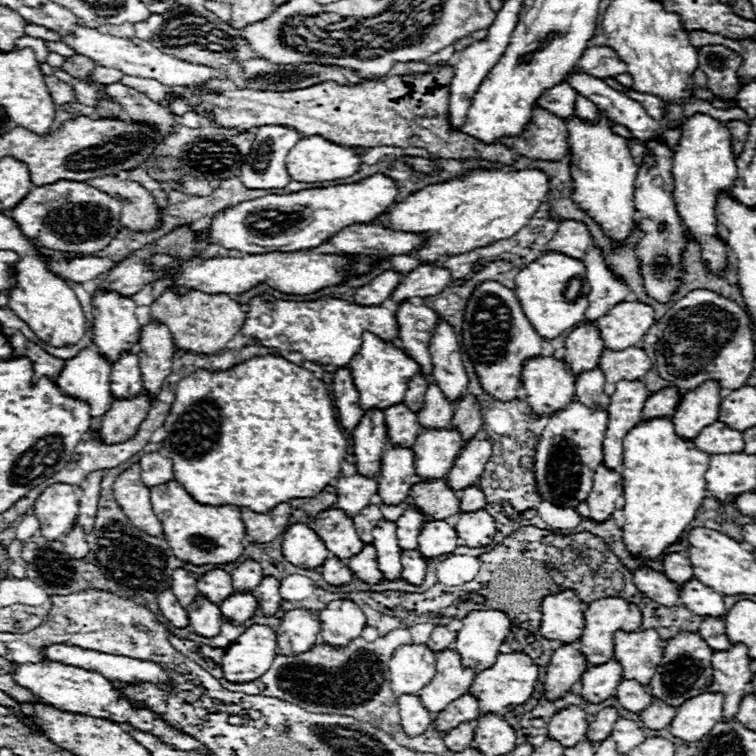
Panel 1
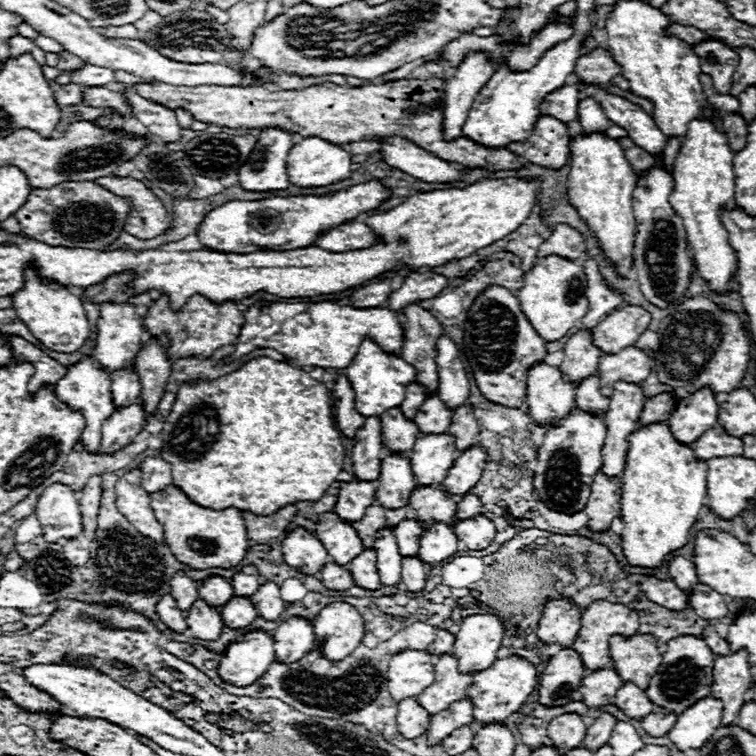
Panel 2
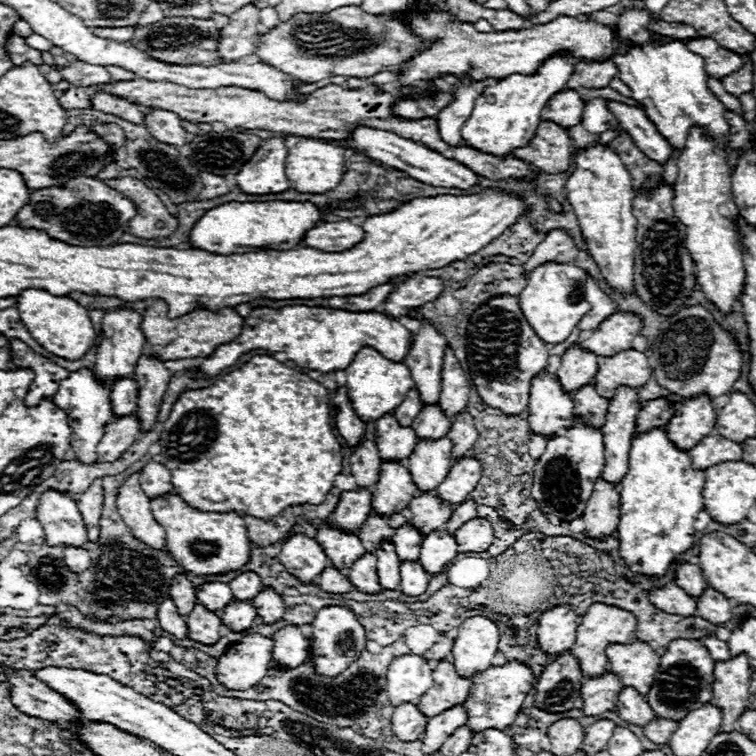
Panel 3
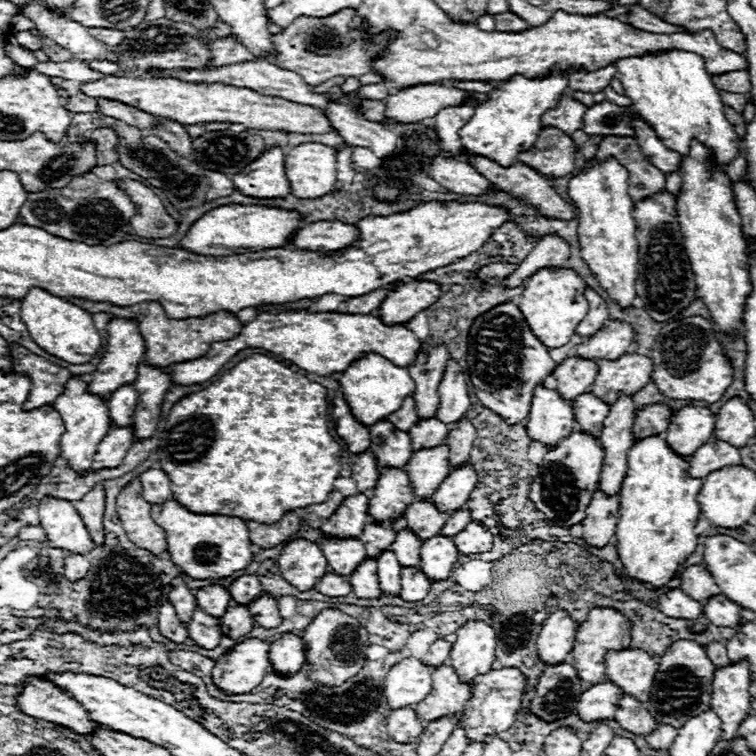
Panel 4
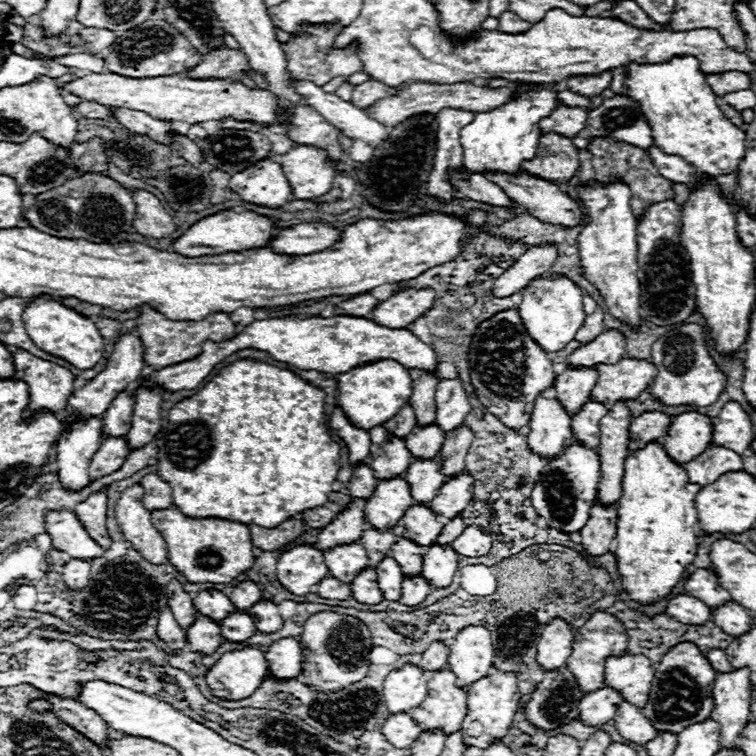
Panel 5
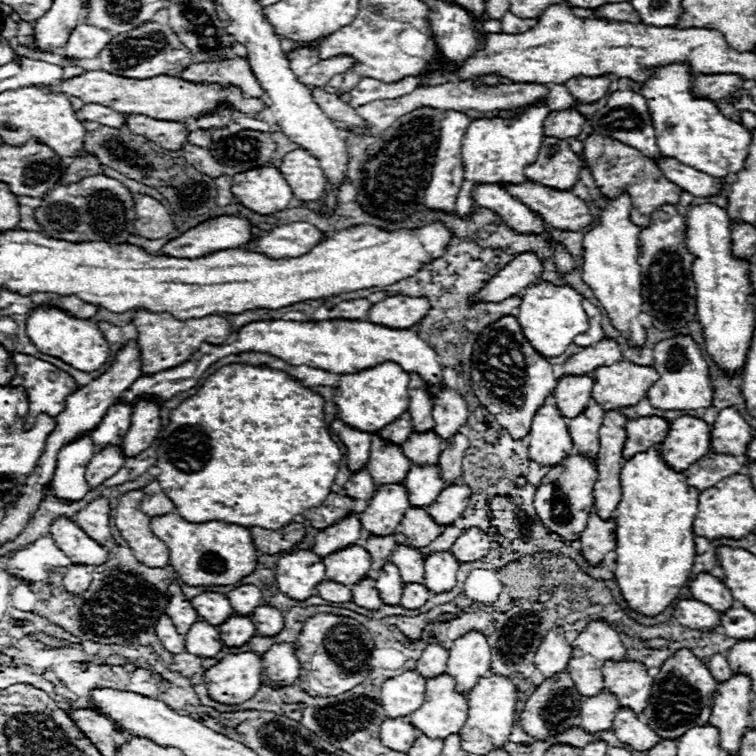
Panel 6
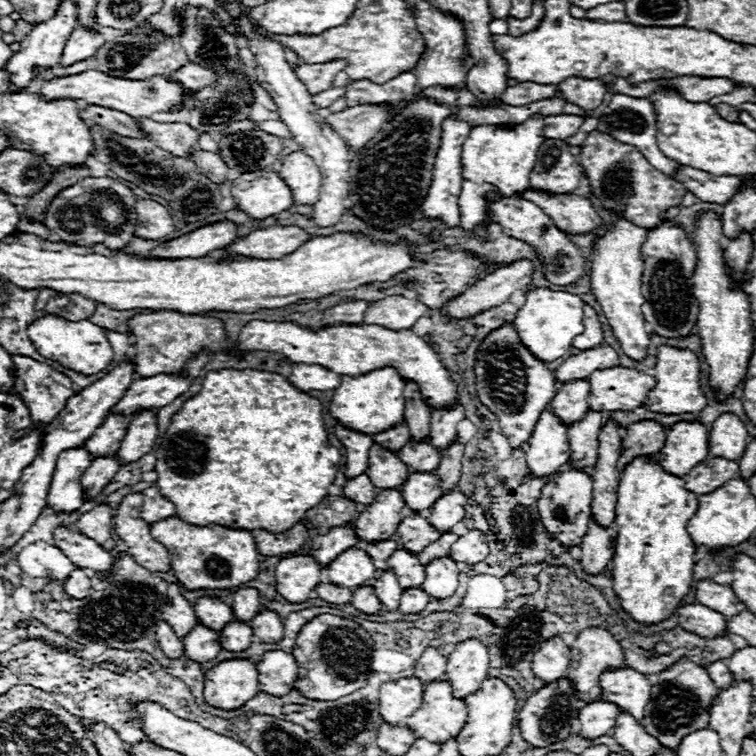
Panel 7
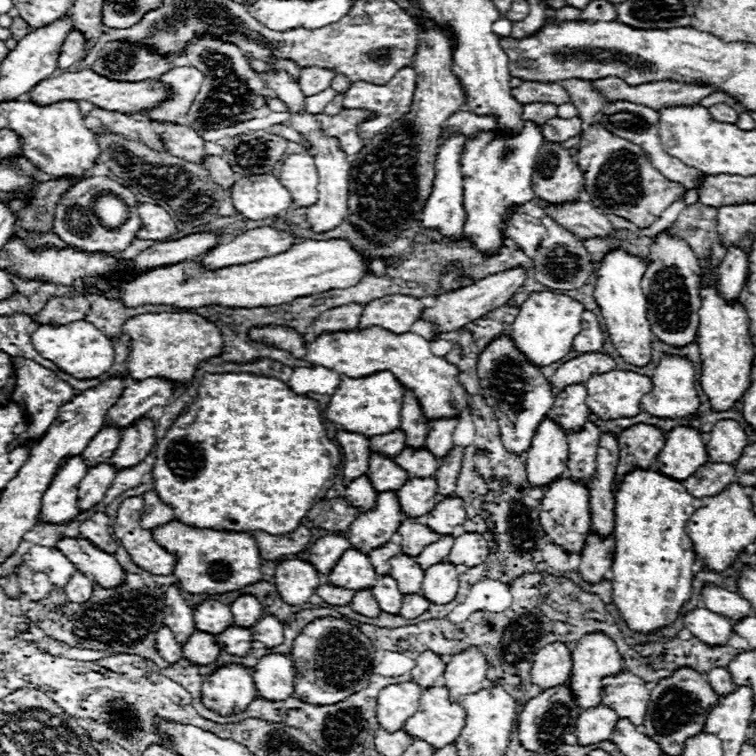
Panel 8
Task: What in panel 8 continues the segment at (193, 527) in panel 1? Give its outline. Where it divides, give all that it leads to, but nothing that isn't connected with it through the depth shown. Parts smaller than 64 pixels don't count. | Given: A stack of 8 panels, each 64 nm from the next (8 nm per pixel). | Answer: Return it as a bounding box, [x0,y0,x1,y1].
[154,520,264,594]

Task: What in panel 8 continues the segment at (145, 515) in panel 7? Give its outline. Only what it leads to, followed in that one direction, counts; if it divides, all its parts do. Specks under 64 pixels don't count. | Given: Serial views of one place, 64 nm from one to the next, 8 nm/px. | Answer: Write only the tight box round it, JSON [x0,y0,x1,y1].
[140,490,174,530]

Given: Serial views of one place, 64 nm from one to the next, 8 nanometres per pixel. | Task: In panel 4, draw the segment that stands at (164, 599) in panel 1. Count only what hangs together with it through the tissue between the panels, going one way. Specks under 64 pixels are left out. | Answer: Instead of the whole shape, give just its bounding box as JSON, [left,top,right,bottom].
[158,604,188,644]

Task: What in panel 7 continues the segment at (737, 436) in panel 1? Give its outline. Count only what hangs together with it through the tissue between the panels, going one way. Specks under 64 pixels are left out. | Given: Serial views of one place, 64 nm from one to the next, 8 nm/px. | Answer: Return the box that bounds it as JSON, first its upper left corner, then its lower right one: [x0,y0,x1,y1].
[686,456,738,496]

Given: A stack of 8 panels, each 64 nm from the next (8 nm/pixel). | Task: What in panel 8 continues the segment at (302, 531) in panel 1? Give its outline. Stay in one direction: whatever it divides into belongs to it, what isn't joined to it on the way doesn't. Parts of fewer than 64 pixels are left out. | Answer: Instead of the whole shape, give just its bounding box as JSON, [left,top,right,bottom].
[274,560,320,606]

